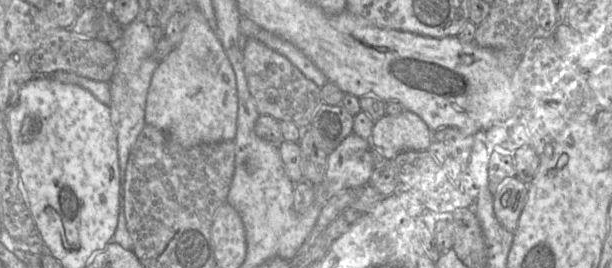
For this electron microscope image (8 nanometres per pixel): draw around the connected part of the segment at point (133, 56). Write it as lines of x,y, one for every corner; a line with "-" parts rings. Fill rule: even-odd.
136,17
130,24
123,26
123,36
119,41
118,64
110,82
111,90
111,119
115,127
118,142
118,158
120,180
122,184
122,201
119,210
118,225
113,241
127,250
133,249
133,241
129,234
124,210
124,181
126,166
136,140
146,125
145,111
148,90
152,75
158,65
155,59
156,31
150,29
145,22

